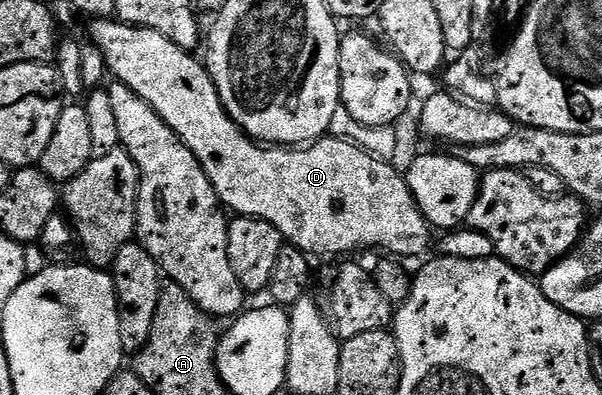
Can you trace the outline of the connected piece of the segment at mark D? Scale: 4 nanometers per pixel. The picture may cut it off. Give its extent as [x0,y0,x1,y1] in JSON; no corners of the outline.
[90,18,434,258]

